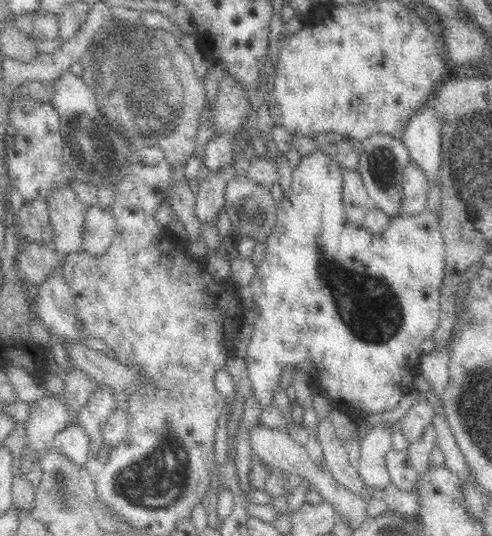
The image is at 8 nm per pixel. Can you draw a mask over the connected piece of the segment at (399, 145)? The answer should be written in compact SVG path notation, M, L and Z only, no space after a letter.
M376 133L359 143L362 150L359 158L359 172L372 205L381 209L388 217L398 216L398 201L402 191L402 177L406 167L410 165L410 153L400 138L387 133Z

